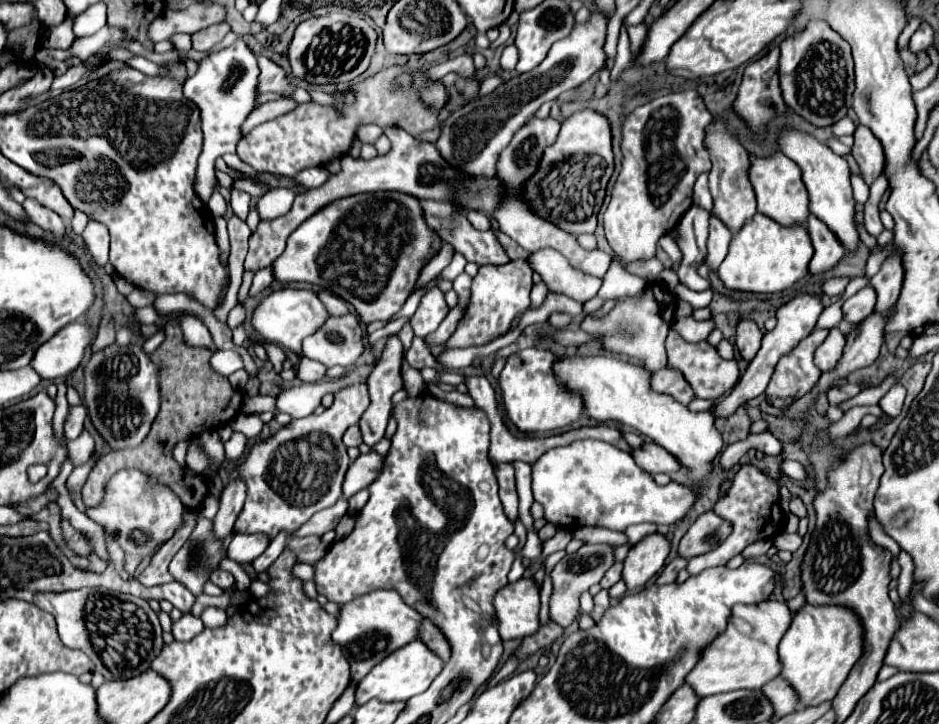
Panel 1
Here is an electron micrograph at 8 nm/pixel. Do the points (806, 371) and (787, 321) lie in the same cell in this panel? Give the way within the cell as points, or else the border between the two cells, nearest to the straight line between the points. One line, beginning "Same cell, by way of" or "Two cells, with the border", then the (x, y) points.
Two cells, with the border (765, 393), (778, 362), (784, 356), (790, 355), (792, 350), (815, 330)

